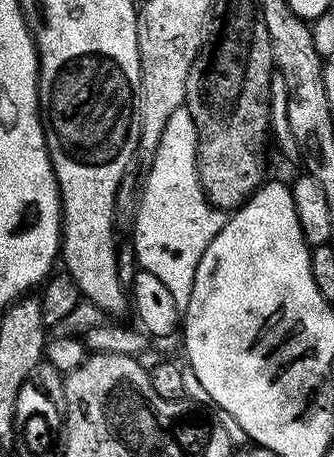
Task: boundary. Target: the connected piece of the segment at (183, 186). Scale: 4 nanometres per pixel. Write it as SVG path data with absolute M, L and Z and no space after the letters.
M187 107L174 110L170 122L166 122L166 130L162 130L162 142L158 142L152 168L144 176L140 209L130 229L130 243L136 251L137 265L163 282L174 298L174 306L181 310L190 306L198 262L202 262L206 246L214 242L225 219L225 213L204 197L200 176L196 173L194 118L190 118Z

